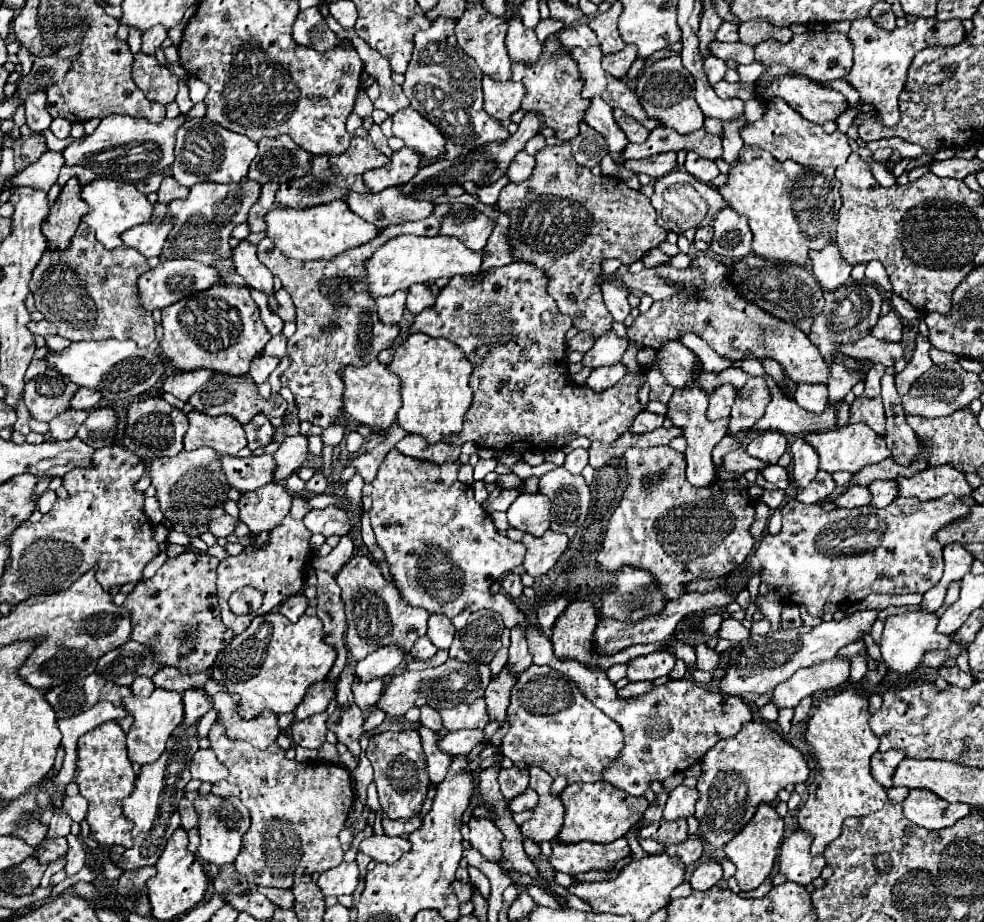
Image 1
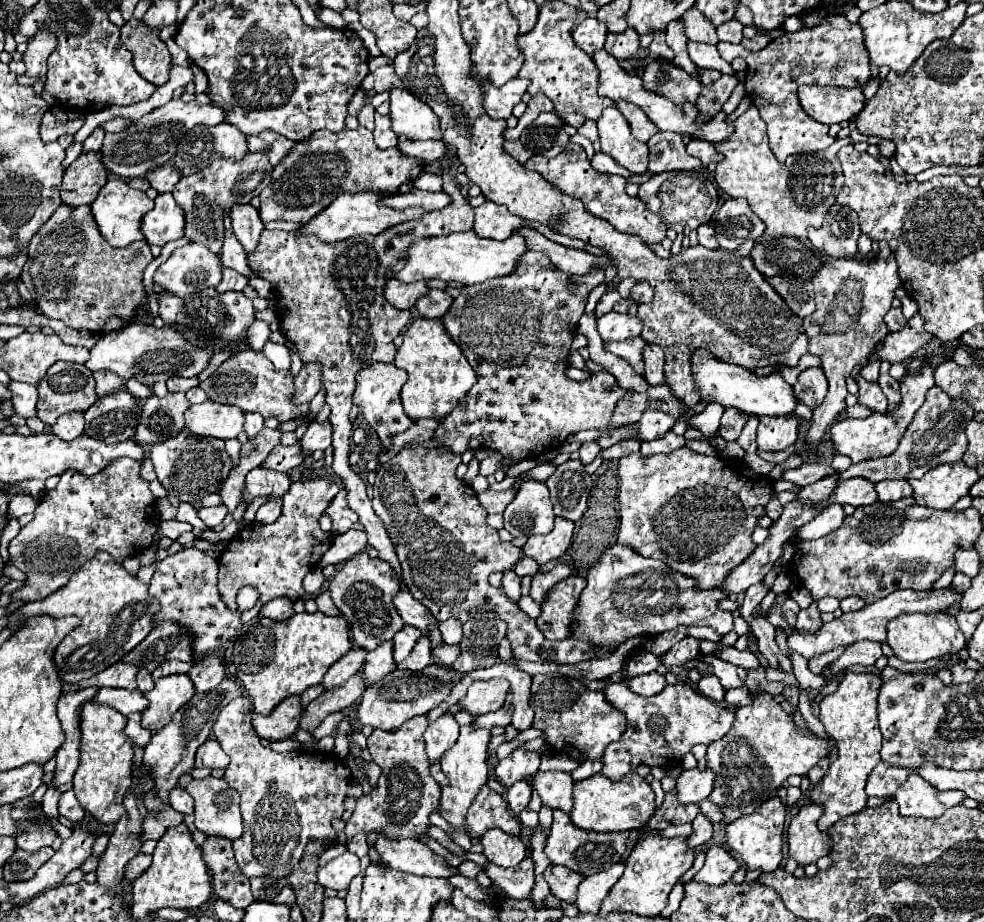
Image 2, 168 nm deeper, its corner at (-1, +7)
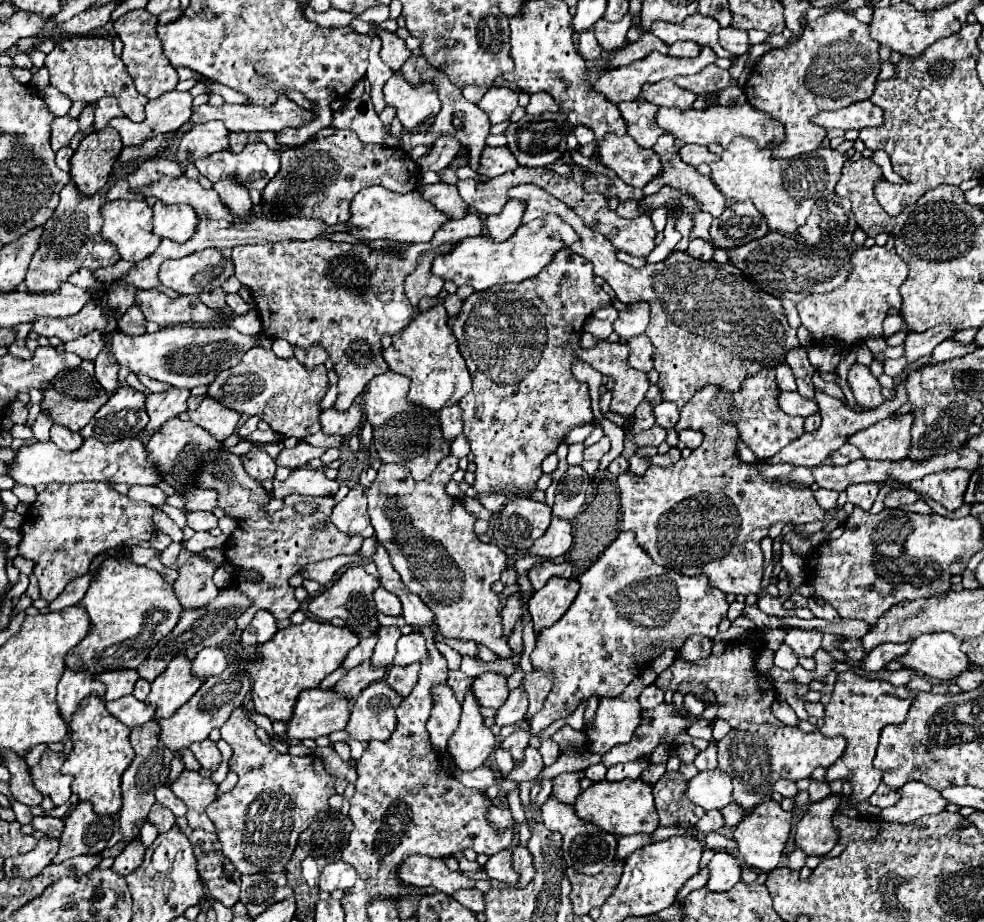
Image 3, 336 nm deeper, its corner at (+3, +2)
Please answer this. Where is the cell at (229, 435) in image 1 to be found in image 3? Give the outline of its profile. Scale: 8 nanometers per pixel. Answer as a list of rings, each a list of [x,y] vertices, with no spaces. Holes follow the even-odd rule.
[[[204,398],[204,402],[194,410],[186,410],[180,414],[182,420],[190,420],[198,426],[202,426],[204,430],[208,430],[218,442],[224,442],[238,426],[238,420],[240,420],[240,414],[234,412],[234,410],[228,410],[226,406],[218,404],[216,400],[212,398]]]

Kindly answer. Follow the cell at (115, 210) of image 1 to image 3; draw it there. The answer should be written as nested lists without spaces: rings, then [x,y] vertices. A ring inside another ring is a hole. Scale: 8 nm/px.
[[[112,200],[112,202],[104,202],[104,206],[100,208],[100,216],[102,216],[102,238],[110,244],[114,244],[122,256],[122,260],[128,262],[140,262],[146,256],[150,256],[156,246],[160,244],[160,238],[152,234],[152,208],[140,200],[140,202],[128,202],[128,200]]]

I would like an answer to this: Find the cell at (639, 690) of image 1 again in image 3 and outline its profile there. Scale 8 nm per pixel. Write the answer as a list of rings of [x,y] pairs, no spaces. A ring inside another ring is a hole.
[[[650,684],[648,688],[642,690],[642,694],[638,696],[638,704],[646,710],[646,708],[654,708],[658,706],[660,702],[664,702],[664,692],[656,686],[656,684]]]

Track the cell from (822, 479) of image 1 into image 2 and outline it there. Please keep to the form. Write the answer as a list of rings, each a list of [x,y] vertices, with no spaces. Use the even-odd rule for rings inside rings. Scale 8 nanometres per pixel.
[[[826,477],[822,481],[816,481],[812,485],[806,485],[798,493],[798,501],[814,501],[814,503],[826,501],[832,495],[836,483],[838,483],[838,477]]]

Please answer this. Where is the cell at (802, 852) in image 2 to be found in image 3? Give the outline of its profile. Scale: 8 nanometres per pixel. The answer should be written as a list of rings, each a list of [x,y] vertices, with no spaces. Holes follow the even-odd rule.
[[[826,796],[820,802],[810,804],[808,812],[796,824],[794,844],[804,850],[806,856],[824,856],[836,844],[836,830],[832,826],[832,814],[840,806],[840,796]]]

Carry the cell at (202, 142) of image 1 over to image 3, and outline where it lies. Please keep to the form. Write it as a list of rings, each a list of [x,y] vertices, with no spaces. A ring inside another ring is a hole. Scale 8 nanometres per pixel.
[[[220,120],[190,128],[180,138],[176,160],[178,160],[178,164],[186,166],[186,164],[194,164],[196,160],[208,158],[214,152],[230,150],[228,138],[230,138],[230,132],[226,130],[224,122],[220,122]]]

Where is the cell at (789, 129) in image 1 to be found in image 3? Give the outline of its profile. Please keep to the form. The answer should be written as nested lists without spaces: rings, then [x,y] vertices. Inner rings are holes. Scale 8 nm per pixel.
[[[842,10],[808,22],[802,38],[788,48],[774,48],[764,54],[754,64],[744,94],[754,108],[780,120],[784,126],[786,138],[770,146],[772,158],[794,158],[818,150],[826,138],[826,130],[814,126],[810,118],[820,110],[836,110],[852,102],[868,100],[878,72],[878,46],[868,38],[868,26]]]

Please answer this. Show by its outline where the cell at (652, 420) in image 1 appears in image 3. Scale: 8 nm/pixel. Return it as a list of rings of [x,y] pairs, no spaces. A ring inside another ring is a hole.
[[[660,402],[660,404],[656,404],[654,408],[652,408],[652,412],[654,412],[654,416],[656,416],[656,424],[660,426],[660,428],[664,428],[666,430],[666,434],[668,434],[668,438],[666,438],[666,442],[670,444],[670,446],[676,446],[678,444],[678,432],[676,432],[676,422],[678,422],[678,408],[674,406],[674,402]]]

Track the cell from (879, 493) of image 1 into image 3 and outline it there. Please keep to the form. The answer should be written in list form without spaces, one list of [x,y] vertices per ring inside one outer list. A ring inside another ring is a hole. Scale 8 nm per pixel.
[[[892,490],[886,498],[884,498],[884,506],[886,508],[900,508],[900,506],[908,506],[908,504],[914,504],[920,496],[912,490]]]

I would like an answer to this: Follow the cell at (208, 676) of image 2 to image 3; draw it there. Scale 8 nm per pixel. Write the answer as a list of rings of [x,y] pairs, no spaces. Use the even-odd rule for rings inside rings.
[[[218,646],[212,648],[204,648],[196,654],[194,662],[192,662],[192,672],[204,680],[208,680],[210,676],[222,674],[224,668],[228,666],[224,652]]]

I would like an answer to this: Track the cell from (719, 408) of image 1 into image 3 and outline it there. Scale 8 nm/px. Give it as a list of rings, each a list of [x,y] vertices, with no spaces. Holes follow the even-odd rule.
[[[688,428],[688,430],[680,430],[678,436],[680,436],[680,440],[682,440],[688,448],[692,448],[692,450],[702,444],[702,434],[696,432],[696,430],[690,430],[690,428]]]

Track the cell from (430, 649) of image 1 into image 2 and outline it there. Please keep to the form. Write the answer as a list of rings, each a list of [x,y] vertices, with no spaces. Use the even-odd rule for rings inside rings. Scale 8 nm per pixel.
[[[420,637],[420,641],[416,643],[416,647],[412,649],[412,653],[408,655],[408,659],[404,659],[402,663],[398,663],[398,669],[408,669],[408,671],[422,671],[428,663],[430,663],[430,643],[428,637]]]

